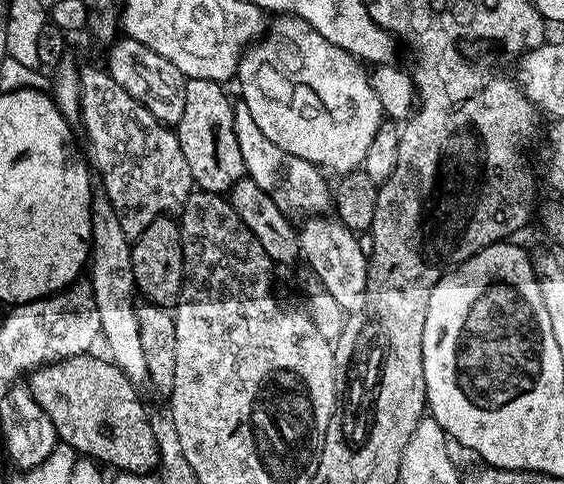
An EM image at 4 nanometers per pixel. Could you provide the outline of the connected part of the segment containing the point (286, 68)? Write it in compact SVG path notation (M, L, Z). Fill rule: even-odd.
M277 16L268 23L264 37L241 57L235 82L241 85L240 101L247 104L247 112L251 112L259 132L271 144L279 144L283 152L299 156L318 168L334 170L337 176L364 163L367 147L375 140L375 132L383 121L379 96L375 96L375 88L369 83L366 67L343 48L323 40L311 24L292 16Z

